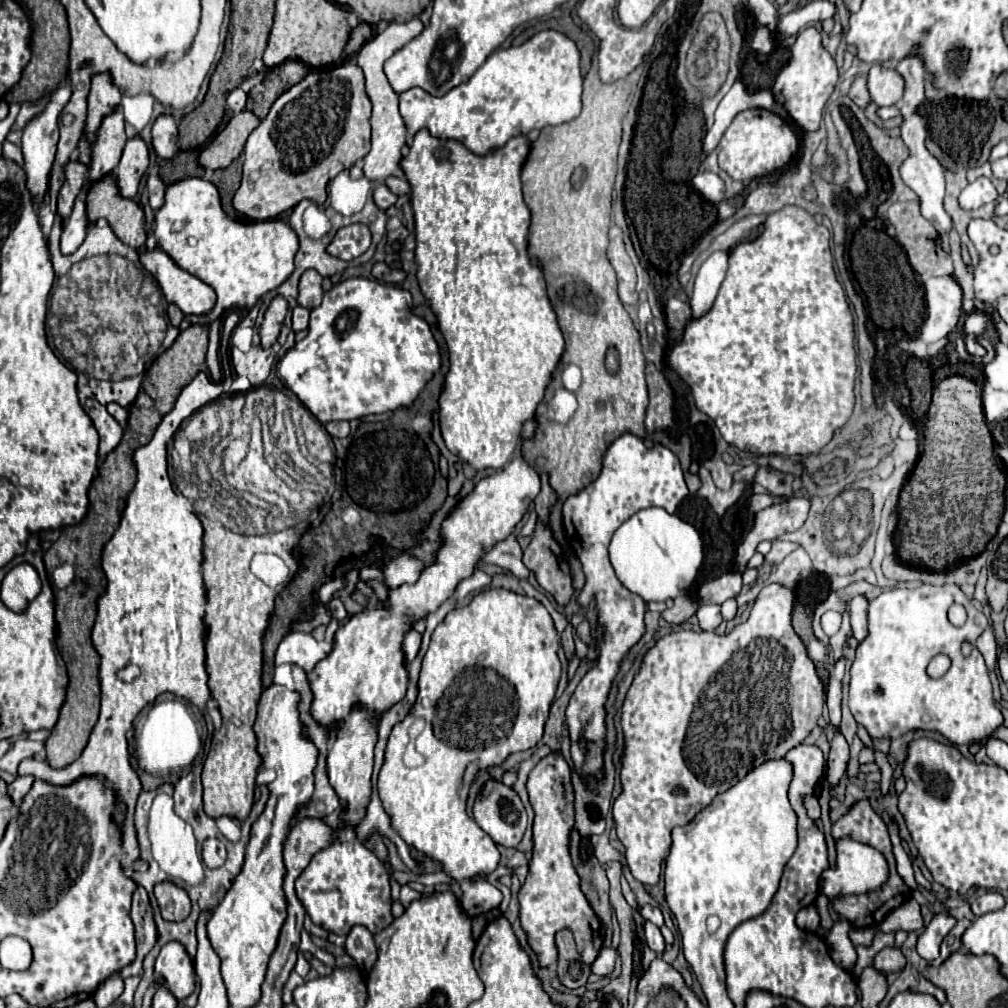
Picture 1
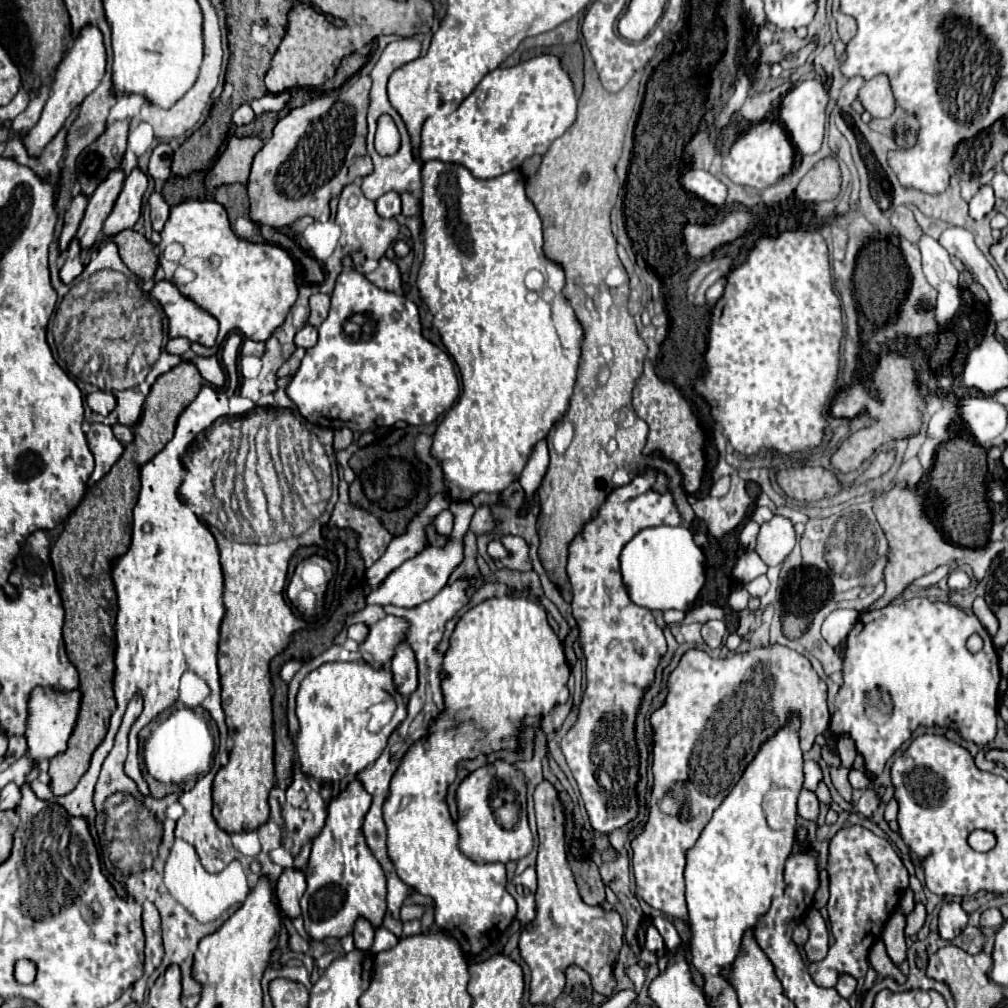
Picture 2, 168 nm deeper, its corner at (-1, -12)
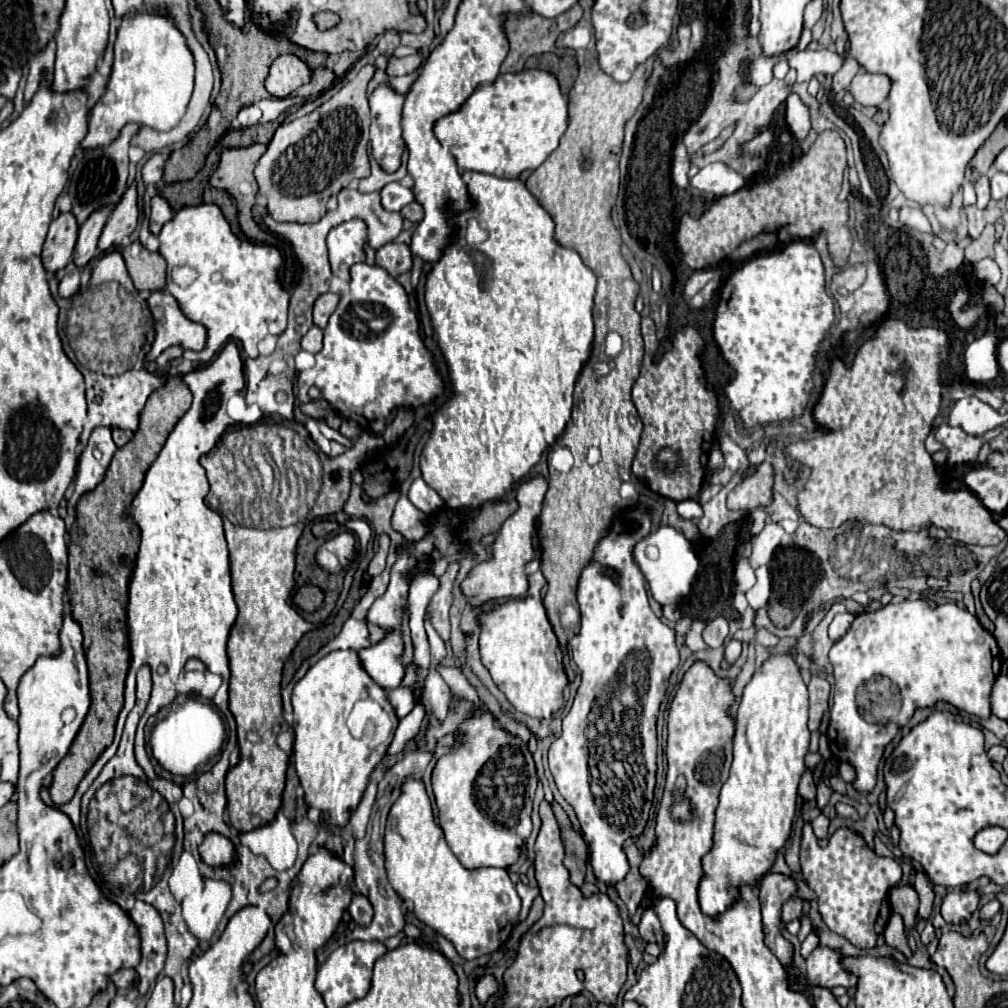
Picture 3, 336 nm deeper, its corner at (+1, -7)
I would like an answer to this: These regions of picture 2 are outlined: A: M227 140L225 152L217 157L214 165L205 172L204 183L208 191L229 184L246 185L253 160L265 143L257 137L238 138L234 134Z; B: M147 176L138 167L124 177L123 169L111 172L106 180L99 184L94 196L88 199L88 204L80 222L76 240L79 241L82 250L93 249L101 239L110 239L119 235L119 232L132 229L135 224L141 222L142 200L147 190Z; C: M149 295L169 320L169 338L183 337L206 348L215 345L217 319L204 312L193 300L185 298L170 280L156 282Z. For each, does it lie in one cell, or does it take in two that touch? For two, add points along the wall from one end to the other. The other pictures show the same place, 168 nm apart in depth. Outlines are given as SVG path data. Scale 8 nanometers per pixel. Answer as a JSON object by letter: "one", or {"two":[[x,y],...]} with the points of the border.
{"A":"one","B":{"two":[[125,178],[114,205],[101,228],[103,237]]},"C":"one"}

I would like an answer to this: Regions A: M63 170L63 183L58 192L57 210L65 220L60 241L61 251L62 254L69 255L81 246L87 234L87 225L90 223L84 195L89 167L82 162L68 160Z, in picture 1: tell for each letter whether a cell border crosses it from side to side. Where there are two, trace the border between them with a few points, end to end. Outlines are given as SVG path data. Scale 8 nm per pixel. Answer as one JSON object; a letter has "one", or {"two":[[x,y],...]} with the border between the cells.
{"A":{"two":[[83,192],[76,197],[71,212],[64,219]]}}

